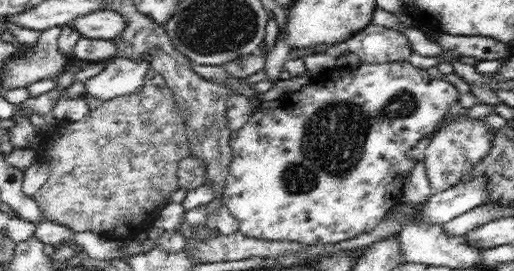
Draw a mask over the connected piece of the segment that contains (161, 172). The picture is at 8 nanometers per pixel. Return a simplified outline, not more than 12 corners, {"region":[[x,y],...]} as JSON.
{"region":[[145,80],[41,135],[31,198],[130,240],[192,154],[172,88]]}

